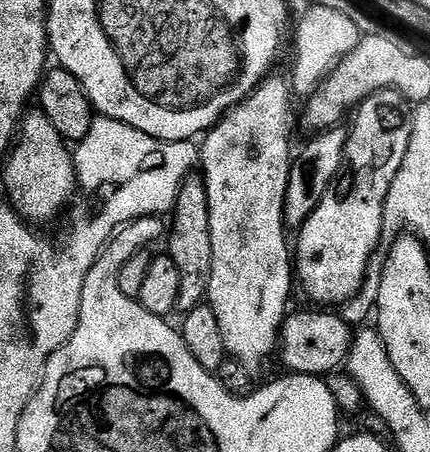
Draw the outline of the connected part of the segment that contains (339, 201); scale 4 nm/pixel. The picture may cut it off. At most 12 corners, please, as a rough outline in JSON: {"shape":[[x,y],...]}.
{"shape":[[397,88],[357,109],[342,171],[297,233],[318,306],[361,290],[414,136]]}

